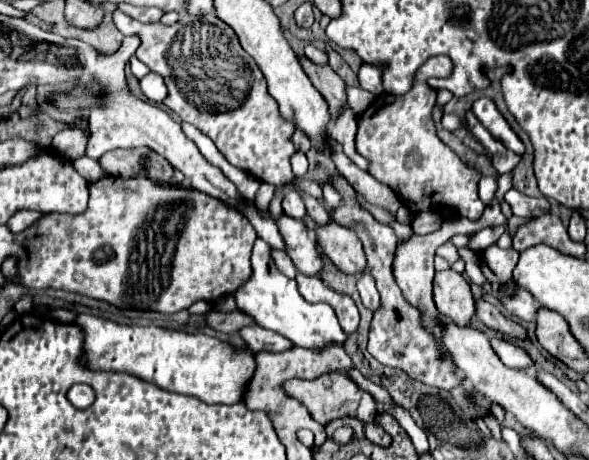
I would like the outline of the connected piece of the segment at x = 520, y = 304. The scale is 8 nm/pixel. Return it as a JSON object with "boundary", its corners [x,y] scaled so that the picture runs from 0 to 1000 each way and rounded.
{"boundary":[[[879,628],[879,637],[873,646],[856,654],[856,667],[866,685],[873,685],[886,698],[910,698],[910,676],[917,672],[913,654],[893,628]]]}

